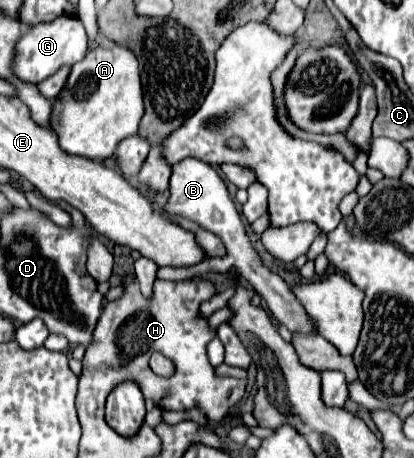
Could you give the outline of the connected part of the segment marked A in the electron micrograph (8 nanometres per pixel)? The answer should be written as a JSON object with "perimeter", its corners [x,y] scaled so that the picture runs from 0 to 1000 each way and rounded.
{"perimeter":[[[234,100],[215,109],[196,135],[171,144],[157,192],[143,201],[143,210],[128,223],[128,245],[118,266],[128,275],[128,288],[143,297],[143,319],[162,336],[191,336],[249,354],[278,336],[283,314],[297,301],[331,293],[341,258],[345,258],[345,201],[336,170],[336,135],[326,118],[302,100],[268,100],[268,105]]]}

